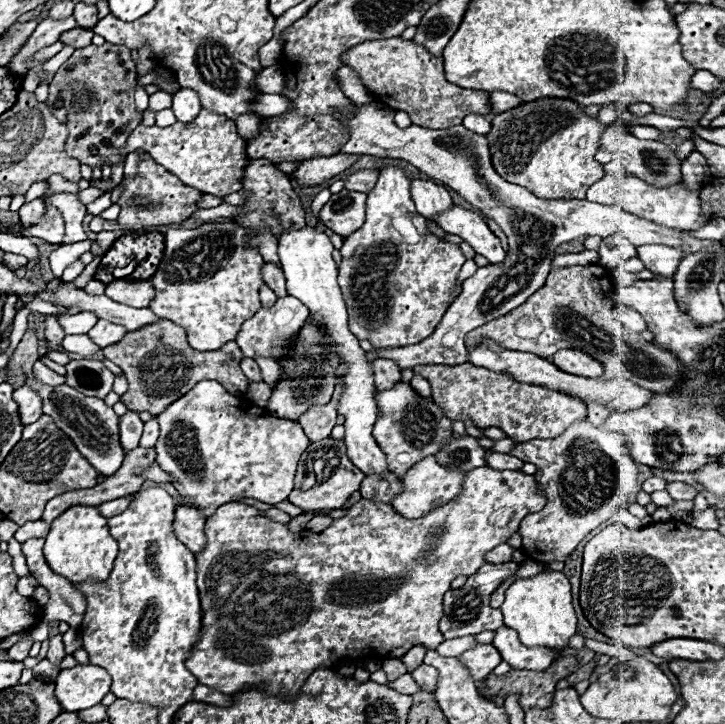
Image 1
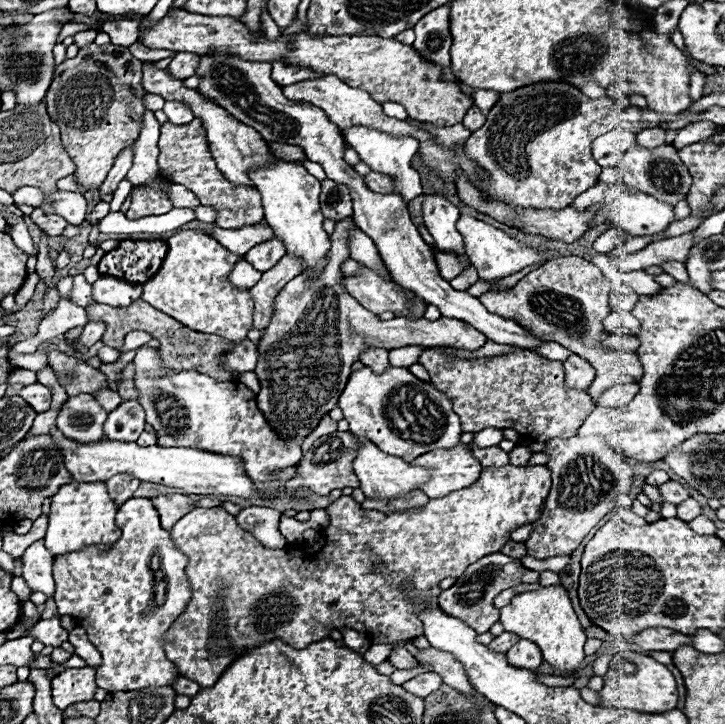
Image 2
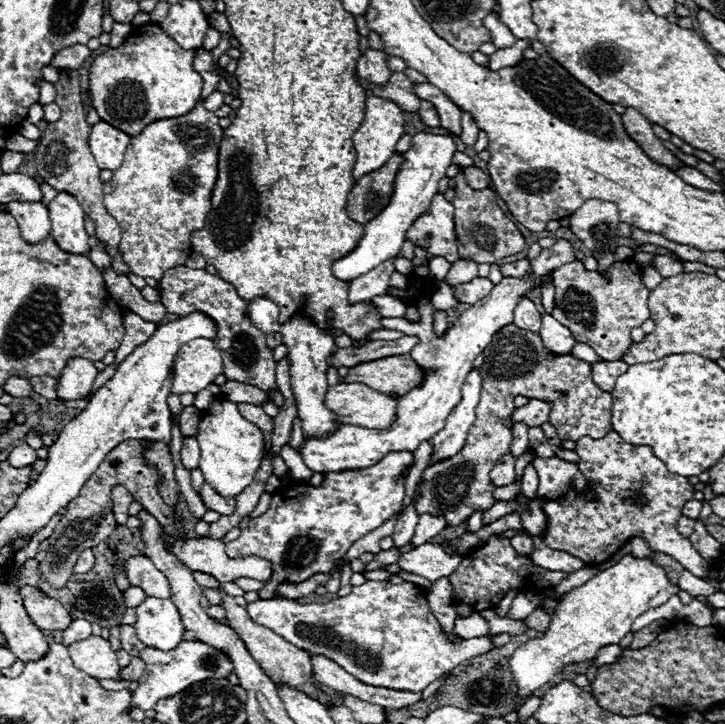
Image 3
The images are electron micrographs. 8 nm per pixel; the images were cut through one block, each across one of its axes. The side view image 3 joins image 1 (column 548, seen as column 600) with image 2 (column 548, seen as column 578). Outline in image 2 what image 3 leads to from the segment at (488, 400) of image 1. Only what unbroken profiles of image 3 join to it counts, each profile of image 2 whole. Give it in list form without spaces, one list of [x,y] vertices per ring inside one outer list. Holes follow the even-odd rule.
[[[426,350],[420,354],[418,364],[430,372],[434,388],[450,398],[464,432],[514,428],[520,434],[532,436],[536,442],[570,438],[576,436],[582,422],[594,410],[594,402],[586,392],[572,390],[564,384],[562,362],[546,360],[530,350],[480,360],[460,360],[436,350]]]

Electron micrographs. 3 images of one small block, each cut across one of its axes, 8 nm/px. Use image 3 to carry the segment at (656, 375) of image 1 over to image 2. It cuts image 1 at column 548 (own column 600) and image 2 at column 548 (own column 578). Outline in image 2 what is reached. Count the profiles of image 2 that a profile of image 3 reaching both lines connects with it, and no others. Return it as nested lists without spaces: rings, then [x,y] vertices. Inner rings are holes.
[[[562,256],[548,260],[542,268],[526,274],[508,294],[486,292],[480,302],[494,314],[514,320],[526,332],[540,336],[544,342],[558,342],[570,352],[586,358],[596,368],[596,382],[588,388],[592,400],[596,400],[604,390],[618,382],[640,382],[642,364],[634,350],[610,352],[600,342],[608,338],[602,322],[610,314],[610,282],[606,276],[588,260],[578,256]],[[556,296],[556,298],[554,298]]]

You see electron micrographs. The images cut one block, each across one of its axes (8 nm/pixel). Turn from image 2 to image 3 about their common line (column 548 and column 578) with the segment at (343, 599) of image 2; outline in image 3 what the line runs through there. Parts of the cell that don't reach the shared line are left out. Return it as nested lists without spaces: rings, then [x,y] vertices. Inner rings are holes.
[[[534,458],[532,466],[536,468],[538,476],[540,476],[540,484],[538,484],[538,500],[550,500],[550,498],[558,498],[560,494],[564,494],[570,486],[570,482],[574,480],[576,488],[582,490],[586,486],[586,478],[578,472],[578,468],[572,462],[566,462],[562,458]]]

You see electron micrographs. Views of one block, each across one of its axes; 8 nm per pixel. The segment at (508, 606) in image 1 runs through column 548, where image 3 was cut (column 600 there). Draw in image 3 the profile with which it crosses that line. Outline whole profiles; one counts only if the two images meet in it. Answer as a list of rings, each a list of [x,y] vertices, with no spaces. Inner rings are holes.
[[[624,556],[616,566],[600,570],[586,584],[572,588],[556,606],[548,632],[542,638],[534,638],[518,646],[508,660],[512,680],[518,686],[518,708],[536,688],[550,682],[566,666],[588,662],[602,646],[618,644],[630,632],[636,616],[664,604],[678,592],[680,588],[668,582],[660,566],[632,556]]]

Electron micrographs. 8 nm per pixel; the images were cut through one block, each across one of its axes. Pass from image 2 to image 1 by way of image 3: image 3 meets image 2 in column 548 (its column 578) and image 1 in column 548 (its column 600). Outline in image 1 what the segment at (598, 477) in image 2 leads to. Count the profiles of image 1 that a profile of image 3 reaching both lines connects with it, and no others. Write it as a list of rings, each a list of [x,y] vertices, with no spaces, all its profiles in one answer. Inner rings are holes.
[[[588,420],[574,422],[556,438],[516,442],[510,454],[538,468],[534,478],[538,480],[538,490],[546,496],[546,506],[526,516],[518,530],[522,536],[522,550],[536,562],[548,564],[566,560],[580,540],[612,516],[612,508],[614,512],[626,508],[640,490],[640,470],[628,454],[622,436],[610,430],[598,430]]]

